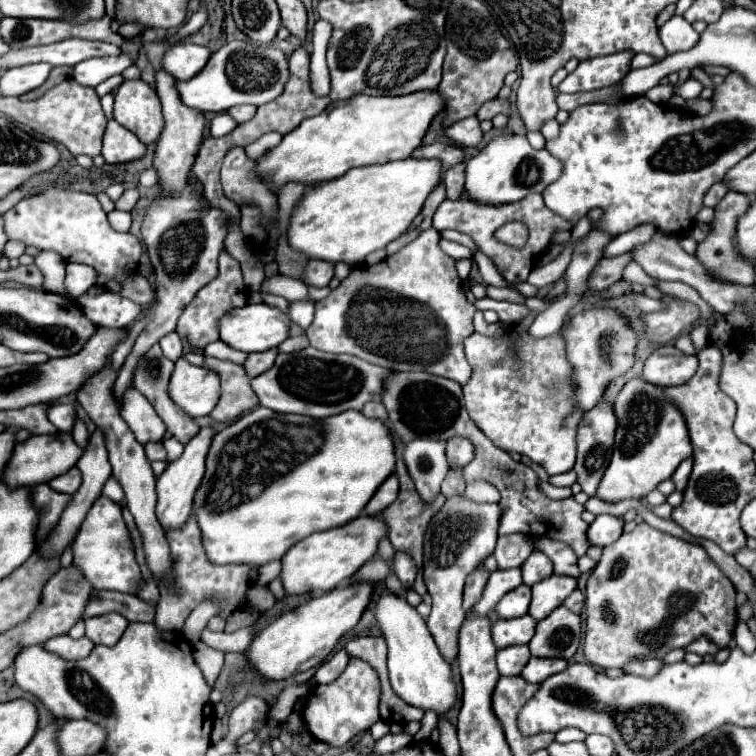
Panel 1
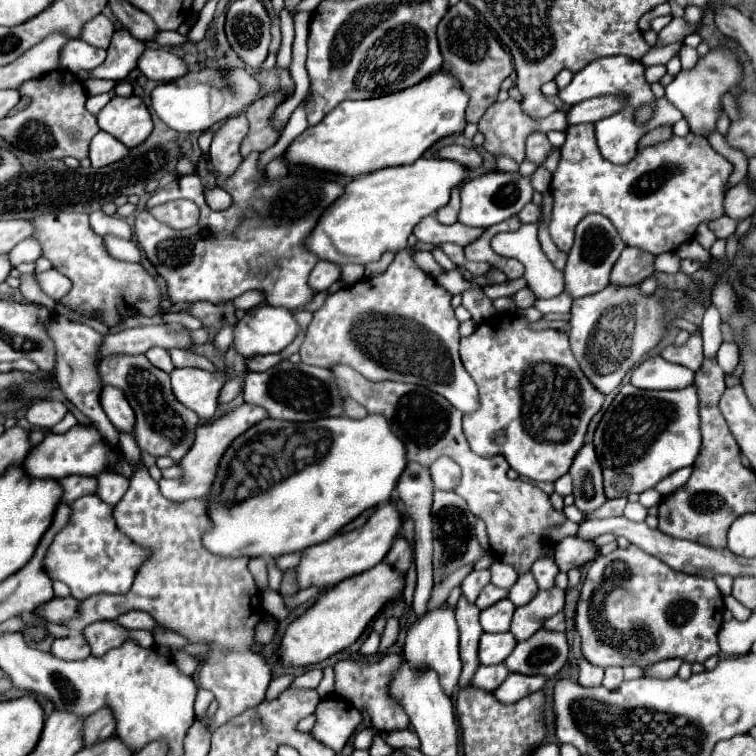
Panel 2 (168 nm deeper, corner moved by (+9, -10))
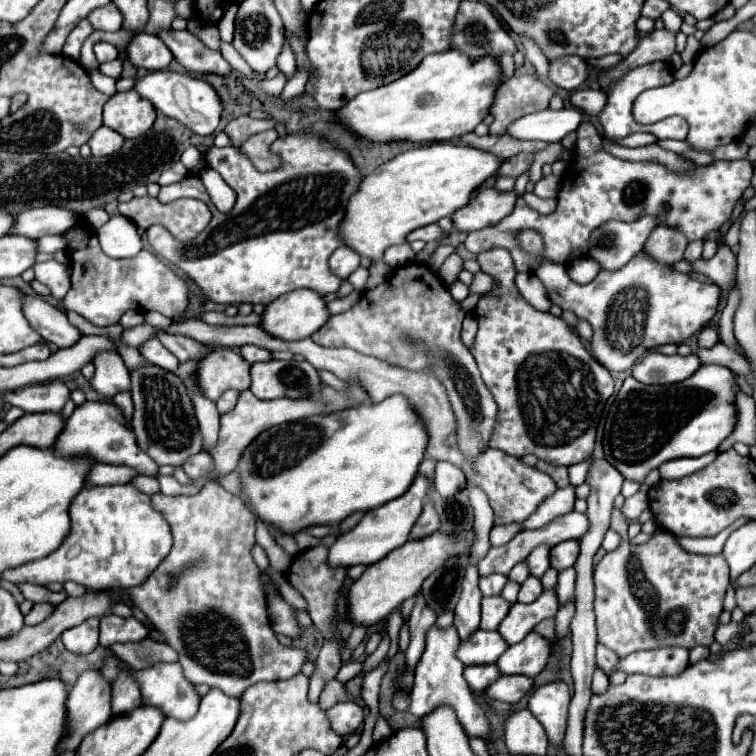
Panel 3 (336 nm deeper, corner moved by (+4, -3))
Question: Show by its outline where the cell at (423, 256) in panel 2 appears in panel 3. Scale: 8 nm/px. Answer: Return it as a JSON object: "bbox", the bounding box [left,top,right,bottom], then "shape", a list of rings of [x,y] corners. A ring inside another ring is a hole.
{"bbox":[341,141,503,287],"shape":[[[445,141],[413,147],[363,177],[359,191],[349,199],[345,219],[341,223],[341,235],[345,245],[373,261],[367,286],[374,287],[371,283],[378,279],[377,272],[382,268],[388,274],[393,273],[394,270],[383,261],[387,247],[405,243],[405,237],[417,227],[437,223],[441,217],[451,217],[453,211],[469,203],[471,193],[477,187],[495,175],[501,163],[503,159],[489,151]]]}

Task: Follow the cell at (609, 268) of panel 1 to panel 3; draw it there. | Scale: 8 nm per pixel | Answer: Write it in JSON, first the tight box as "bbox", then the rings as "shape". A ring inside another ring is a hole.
{"bbox":[645,225,689,265],"shape":[[[659,225],[649,235],[649,241],[645,243],[645,251],[657,261],[661,261],[665,265],[673,265],[683,259],[683,251],[685,251],[687,243],[689,243],[687,237],[679,229]]]}

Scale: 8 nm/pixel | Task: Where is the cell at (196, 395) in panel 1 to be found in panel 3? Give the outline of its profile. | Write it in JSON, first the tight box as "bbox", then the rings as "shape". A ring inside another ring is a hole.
{"bbox":[199,347,251,401],"shape":[[[227,347],[213,349],[199,367],[199,389],[211,401],[217,401],[221,393],[235,389],[245,391],[251,385],[251,363],[247,363],[237,351]]]}

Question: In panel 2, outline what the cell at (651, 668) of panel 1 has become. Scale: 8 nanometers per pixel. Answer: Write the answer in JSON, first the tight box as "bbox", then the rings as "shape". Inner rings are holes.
{"bbox":[602,666,624,690],"shape":[[[612,666],[612,668],[606,668],[606,676],[604,676],[602,686],[608,688],[608,690],[612,690],[612,688],[618,688],[618,686],[622,684],[622,680],[624,680],[624,676],[622,676],[622,668]]]}

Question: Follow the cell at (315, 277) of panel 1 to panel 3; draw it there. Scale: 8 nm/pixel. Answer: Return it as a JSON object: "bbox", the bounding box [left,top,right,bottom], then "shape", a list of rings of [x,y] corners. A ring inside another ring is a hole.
{"bbox":[329,245,361,279],"shape":[[[341,245],[329,259],[329,267],[333,269],[333,273],[337,273],[337,277],[347,279],[357,267],[359,267],[361,255],[357,255],[351,247]]]}

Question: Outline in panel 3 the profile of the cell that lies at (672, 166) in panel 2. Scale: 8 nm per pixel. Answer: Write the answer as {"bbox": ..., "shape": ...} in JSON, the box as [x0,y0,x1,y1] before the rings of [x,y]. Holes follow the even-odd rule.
{"bbox":[465,121,753,273],"shape":[[[585,121],[577,129],[575,161],[569,163],[563,175],[563,189],[559,193],[557,209],[549,215],[541,215],[529,209],[524,199],[517,199],[515,209],[493,229],[483,229],[481,233],[469,233],[465,247],[471,253],[481,253],[491,247],[509,249],[519,273],[533,273],[541,259],[553,263],[567,263],[589,251],[589,237],[593,229],[605,225],[607,221],[635,221],[643,215],[659,215],[660,225],[675,227],[687,235],[689,241],[705,239],[711,231],[719,231],[723,223],[729,221],[731,211],[743,191],[751,185],[753,165],[747,159],[741,161],[715,161],[709,167],[695,165],[689,173],[673,173],[665,165],[649,163],[629,163],[621,161],[601,149],[603,137],[593,123]],[[665,207],[671,211],[665,213]],[[533,229],[543,237],[541,257],[529,255],[519,243],[519,231]]]}

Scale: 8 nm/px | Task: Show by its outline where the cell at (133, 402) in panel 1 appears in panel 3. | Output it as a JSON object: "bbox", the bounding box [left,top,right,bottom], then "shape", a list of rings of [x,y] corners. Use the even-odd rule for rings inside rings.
{"bbox":[91,351,129,399],"shape":[[[99,351],[93,359],[95,375],[91,379],[91,387],[103,397],[111,399],[115,393],[129,389],[129,371],[121,357],[111,351]]]}

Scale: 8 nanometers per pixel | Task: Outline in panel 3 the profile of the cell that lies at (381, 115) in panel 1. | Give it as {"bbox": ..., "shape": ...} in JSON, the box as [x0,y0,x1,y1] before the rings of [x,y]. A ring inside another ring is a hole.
{"bbox":[337,49,503,141],"shape":[[[447,49],[427,55],[413,73],[401,79],[359,93],[337,111],[337,117],[369,141],[449,141],[473,131],[489,115],[501,81],[503,69],[495,57],[469,59],[459,49]]]}

